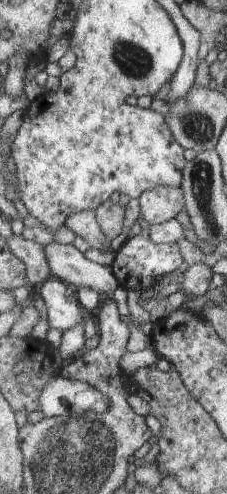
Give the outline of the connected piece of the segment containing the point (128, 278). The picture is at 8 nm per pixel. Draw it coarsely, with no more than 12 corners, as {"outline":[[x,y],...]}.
{"outline":[[151,223],[116,251],[122,288],[157,288],[184,263],[177,244],[157,244]]}

